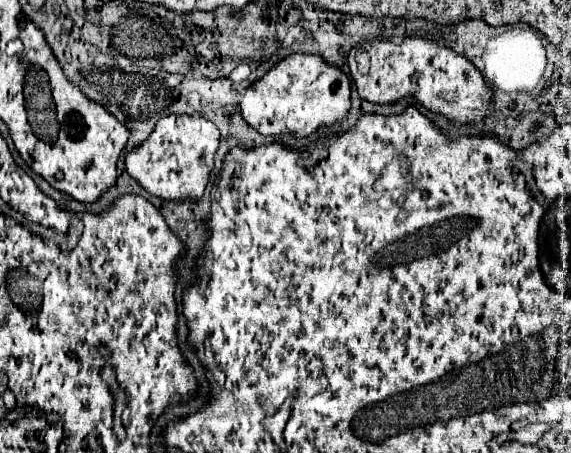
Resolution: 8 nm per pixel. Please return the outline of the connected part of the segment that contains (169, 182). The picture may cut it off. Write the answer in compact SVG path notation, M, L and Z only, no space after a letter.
M168 115L156 123L146 141L126 153L126 171L156 197L168 201L178 201L182 197L196 199L202 197L208 183L218 141L220 131L210 121L192 115Z

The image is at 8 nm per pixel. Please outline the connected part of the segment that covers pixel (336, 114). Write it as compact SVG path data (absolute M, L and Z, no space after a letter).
M294 53L276 63L264 77L254 81L240 101L242 117L262 135L284 131L306 137L322 125L332 125L350 109L350 79L340 67L324 61L322 55Z

